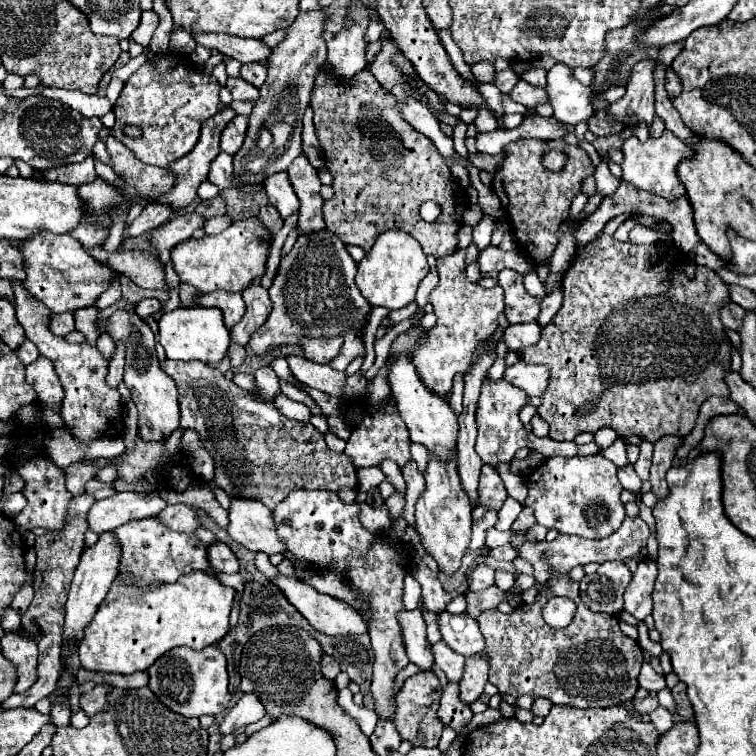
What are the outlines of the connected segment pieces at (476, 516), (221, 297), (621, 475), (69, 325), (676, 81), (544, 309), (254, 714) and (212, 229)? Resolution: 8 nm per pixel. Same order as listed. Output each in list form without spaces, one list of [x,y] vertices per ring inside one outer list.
[[[475,508],[473,510],[473,534],[471,534],[471,550],[477,550],[481,546],[485,546],[485,532],[495,526],[497,522],[497,512],[485,510],[485,508]]]
[[[209,292],[209,294],[199,294],[195,300],[199,306],[215,306],[223,312],[225,326],[231,328],[231,324],[237,324],[245,312],[245,304],[239,292]]]
[[[631,464],[619,468],[619,470],[617,470],[617,478],[619,478],[619,482],[621,482],[621,486],[623,486],[625,490],[641,492],[641,480],[639,480],[639,476],[635,474],[635,470],[633,470]]]
[[[73,312],[53,314],[49,328],[51,328],[51,332],[55,332],[57,336],[65,336],[67,332],[73,330]]]
[[[669,68],[667,70],[667,76],[665,76],[665,82],[667,82],[667,94],[669,94],[669,98],[675,100],[681,94],[681,90],[683,90],[683,84],[681,84],[679,74]]]
[[[557,284],[555,290],[551,290],[545,298],[543,298],[543,304],[541,304],[541,314],[539,314],[539,320],[537,324],[539,326],[545,326],[551,322],[551,318],[555,316],[555,312],[561,308],[563,304],[563,292],[561,292],[561,286]]]
[[[243,694],[243,698],[231,708],[231,712],[223,718],[219,730],[223,736],[231,734],[237,728],[243,728],[251,722],[257,722],[265,716],[263,712],[263,704],[259,702],[259,698],[255,694]]]
[[[228,214],[216,218],[208,219],[205,221],[204,224],[205,233],[207,235],[219,234],[221,231],[231,226],[231,224],[233,224],[234,222],[235,220]]]

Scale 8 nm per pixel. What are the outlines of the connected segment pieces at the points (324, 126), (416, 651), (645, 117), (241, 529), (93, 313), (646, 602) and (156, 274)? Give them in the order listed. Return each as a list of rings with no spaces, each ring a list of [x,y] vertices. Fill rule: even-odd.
[[[321,66],[315,76],[315,86],[311,94],[311,106],[313,106],[313,122],[315,122],[315,134],[319,138],[325,166],[333,176],[333,198],[323,204],[323,220],[329,230],[339,234],[339,238],[345,244],[357,244],[365,252],[371,250],[377,236],[389,228],[401,228],[409,232],[423,248],[425,254],[433,254],[435,258],[449,256],[457,250],[457,230],[461,228],[461,214],[467,206],[467,194],[455,180],[451,180],[451,172],[447,166],[447,160],[435,152],[435,146],[427,136],[421,132],[415,132],[401,116],[399,108],[395,108],[395,96],[391,92],[385,92],[385,88],[375,80],[375,76],[365,68],[357,72],[349,82],[335,82],[335,76]],[[357,110],[369,110],[369,122],[355,122]],[[425,200],[433,200],[441,206],[441,216],[435,222],[425,222],[419,216],[419,206]]]
[[[415,608],[411,612],[403,612],[403,616],[399,616],[399,622],[403,624],[403,636],[405,636],[409,660],[417,664],[421,670],[433,670],[435,660],[433,660],[431,644],[427,640],[427,624],[423,620],[421,610]]]
[[[641,60],[631,70],[631,80],[627,82],[627,92],[621,100],[613,102],[607,108],[609,122],[623,124],[623,118],[637,116],[637,120],[651,124],[655,116],[655,100],[653,100],[653,66],[655,60]]]
[[[231,498],[229,518],[229,536],[245,548],[253,552],[263,550],[265,554],[277,554],[285,550],[285,544],[275,534],[271,510],[263,502],[253,498]]]
[[[97,304],[75,310],[75,330],[85,336],[85,342],[89,346],[97,346],[97,340],[101,334],[99,324],[97,324],[97,314],[99,314]]]
[[[643,560],[637,566],[637,572],[633,574],[633,580],[629,582],[625,590],[625,610],[633,614],[637,620],[643,620],[651,614],[651,592],[657,578],[657,564],[653,560]]]
[[[93,248],[89,254],[93,254],[95,260],[111,266],[113,270],[127,274],[135,284],[143,288],[167,288],[163,266],[149,252],[131,250],[109,254],[103,248]]]

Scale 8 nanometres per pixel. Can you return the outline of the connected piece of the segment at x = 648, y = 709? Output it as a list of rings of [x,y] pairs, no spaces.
[[[647,696],[645,700],[633,700],[633,708],[635,708],[639,714],[651,714],[657,706],[659,706],[659,702],[657,702],[655,696]]]

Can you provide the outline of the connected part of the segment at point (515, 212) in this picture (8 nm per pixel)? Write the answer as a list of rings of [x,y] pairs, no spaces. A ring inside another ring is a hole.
[[[517,140],[509,148],[505,148],[509,160],[503,162],[501,170],[495,172],[493,176],[493,192],[499,196],[507,218],[513,226],[513,234],[517,238],[519,248],[535,262],[545,260],[553,254],[557,240],[555,232],[563,220],[569,218],[569,204],[581,190],[581,184],[587,176],[593,174],[595,166],[587,152],[579,146],[569,146],[561,140]],[[557,148],[565,154],[565,166],[559,172],[547,170],[543,166],[543,156],[551,150]]]

